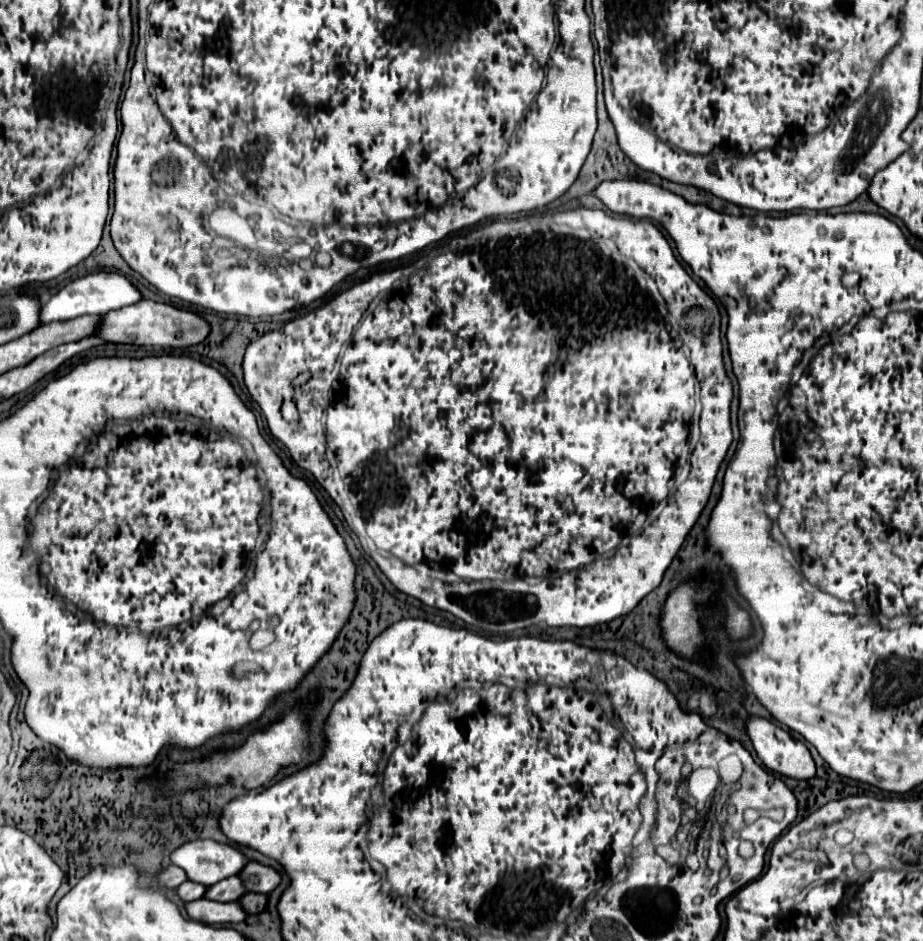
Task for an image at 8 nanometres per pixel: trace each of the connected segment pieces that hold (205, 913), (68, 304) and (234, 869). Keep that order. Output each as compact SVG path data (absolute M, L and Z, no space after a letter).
M195 900L187 904L187 912L193 920L207 924L237 924L247 920L247 912L239 902L213 902L213 900Z
M95 272L87 274L83 278L77 278L69 282L65 288L61 288L41 310L41 322L53 322L53 320L71 320L85 314L107 314L113 310L119 310L123 306L131 306L141 300L141 292L119 272Z
M215 840L187 842L171 854L171 862L187 872L187 878L199 884L217 884L219 880L237 876L249 858L231 844Z

